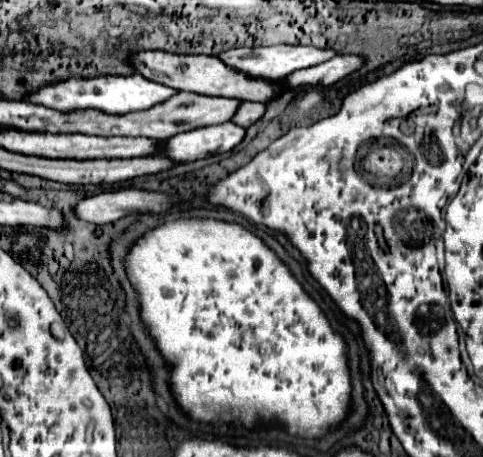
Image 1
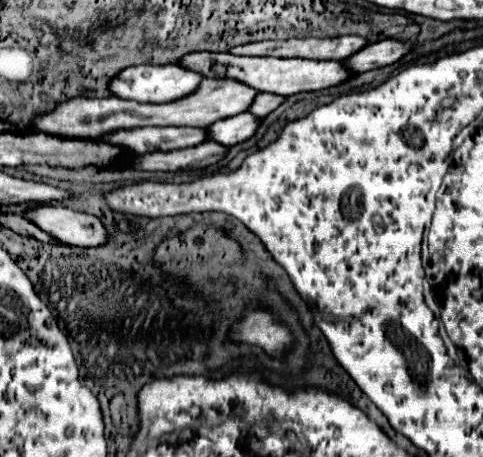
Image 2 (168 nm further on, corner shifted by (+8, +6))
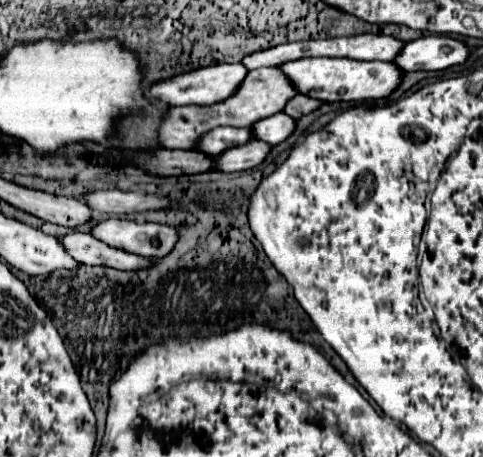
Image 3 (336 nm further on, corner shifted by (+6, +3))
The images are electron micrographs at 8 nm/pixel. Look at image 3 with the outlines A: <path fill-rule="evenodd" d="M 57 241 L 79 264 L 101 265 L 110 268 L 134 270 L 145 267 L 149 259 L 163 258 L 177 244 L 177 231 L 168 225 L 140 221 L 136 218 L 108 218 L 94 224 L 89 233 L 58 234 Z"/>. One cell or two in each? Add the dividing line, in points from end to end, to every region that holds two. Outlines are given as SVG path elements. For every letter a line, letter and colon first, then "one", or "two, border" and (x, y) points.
A: two, border (88, 233), (111, 247), (136, 253), (148, 259)

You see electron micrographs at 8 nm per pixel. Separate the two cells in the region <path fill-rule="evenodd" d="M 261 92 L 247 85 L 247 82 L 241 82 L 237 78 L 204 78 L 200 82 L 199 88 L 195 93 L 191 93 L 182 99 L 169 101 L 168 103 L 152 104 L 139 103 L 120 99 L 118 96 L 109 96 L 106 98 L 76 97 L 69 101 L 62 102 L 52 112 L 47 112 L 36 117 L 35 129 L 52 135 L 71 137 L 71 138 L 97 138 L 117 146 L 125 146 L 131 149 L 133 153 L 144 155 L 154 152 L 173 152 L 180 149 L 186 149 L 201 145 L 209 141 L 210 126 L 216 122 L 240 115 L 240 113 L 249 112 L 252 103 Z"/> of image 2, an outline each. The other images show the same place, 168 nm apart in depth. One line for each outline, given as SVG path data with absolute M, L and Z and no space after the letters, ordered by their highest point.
M204 78L195 93L168 103L139 103L120 99L76 97L62 102L52 112L36 117L35 129L52 135L71 138L97 138L114 135L115 132L131 131L148 127L198 127L210 128L216 122L249 112L252 103L261 92L237 78Z
M148 127L115 132L101 140L117 146L125 146L133 153L144 155L154 152L173 152L201 145L209 141L209 128L198 127Z

